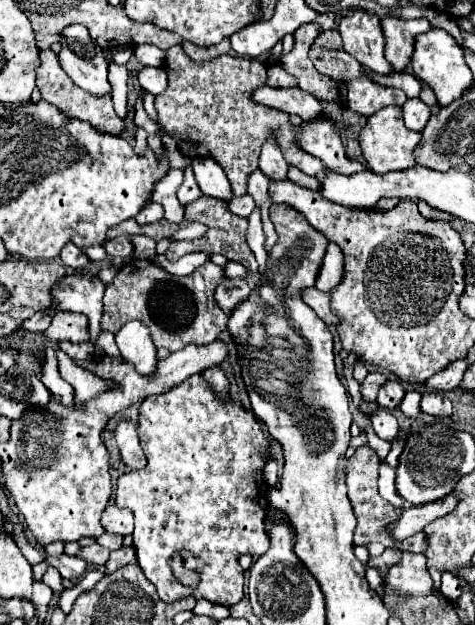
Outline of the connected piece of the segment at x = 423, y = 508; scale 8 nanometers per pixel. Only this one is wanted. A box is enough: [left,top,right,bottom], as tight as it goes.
[393,493,459,541]

